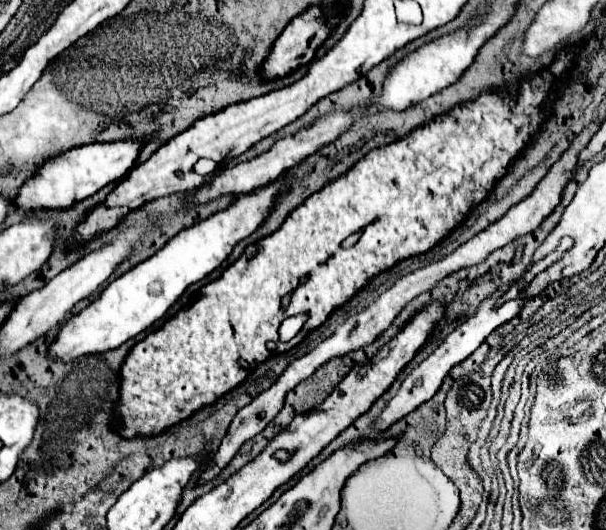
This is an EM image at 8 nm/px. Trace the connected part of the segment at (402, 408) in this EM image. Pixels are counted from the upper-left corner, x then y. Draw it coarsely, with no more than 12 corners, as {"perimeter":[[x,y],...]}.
{"perimeter":[[508,285],[482,301],[404,379],[378,417],[384,431],[432,399],[454,365],[496,327],[524,299],[496,305]]}

